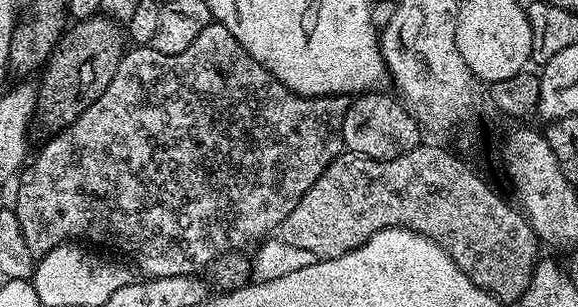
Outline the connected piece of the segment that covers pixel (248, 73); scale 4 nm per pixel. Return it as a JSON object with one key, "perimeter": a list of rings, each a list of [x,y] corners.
{"perimeter":[[[210,23],[178,55],[166,55],[151,47],[132,47],[125,52],[118,63],[118,71],[114,71],[114,79],[110,79],[110,87],[102,91],[96,101],[91,101],[84,108],[76,122],[66,129],[59,130],[56,137],[31,162],[30,168],[23,174],[24,182],[16,193],[16,218],[22,227],[22,235],[32,248],[33,254],[43,255],[54,247],[65,243],[92,243],[113,245],[125,253],[125,258],[136,260],[135,268],[141,269],[141,274],[153,277],[173,277],[174,275],[196,275],[200,268],[211,266],[217,259],[244,251],[244,248],[255,246],[265,240],[271,231],[279,230],[280,224],[294,211],[298,199],[310,191],[310,187],[320,178],[322,171],[330,167],[334,158],[341,156],[344,149],[344,136],[340,128],[344,122],[344,113],[349,107],[347,96],[338,97],[301,97],[299,93],[288,89],[272,74],[269,69],[262,67],[251,55],[226,31],[219,23]]]}

